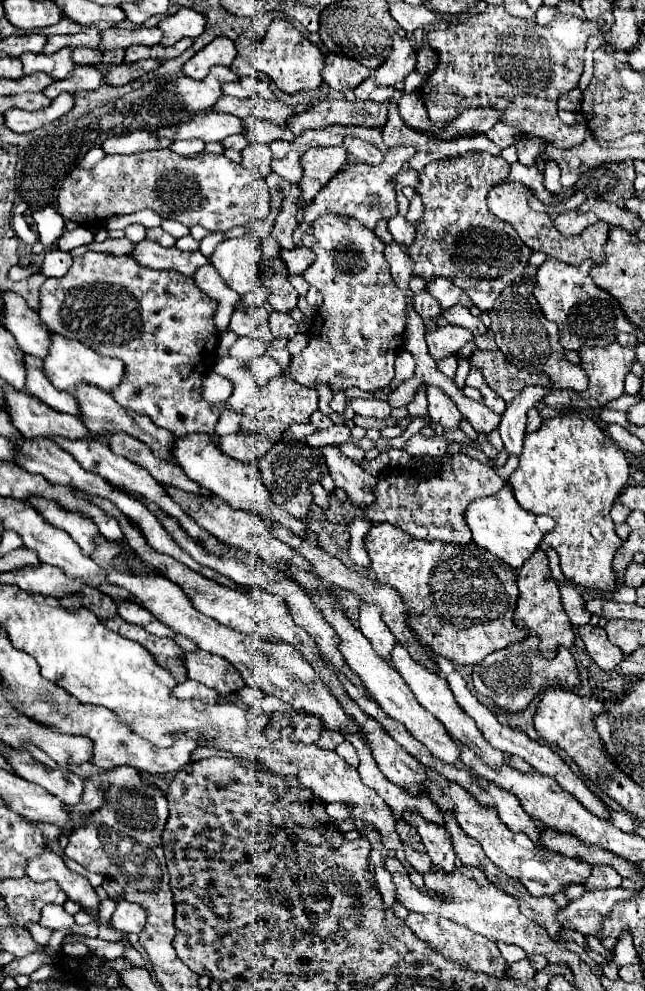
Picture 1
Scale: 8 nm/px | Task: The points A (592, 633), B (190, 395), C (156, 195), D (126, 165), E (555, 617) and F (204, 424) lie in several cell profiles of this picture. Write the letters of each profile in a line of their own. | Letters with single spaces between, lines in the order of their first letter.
A
B F
C D
E

